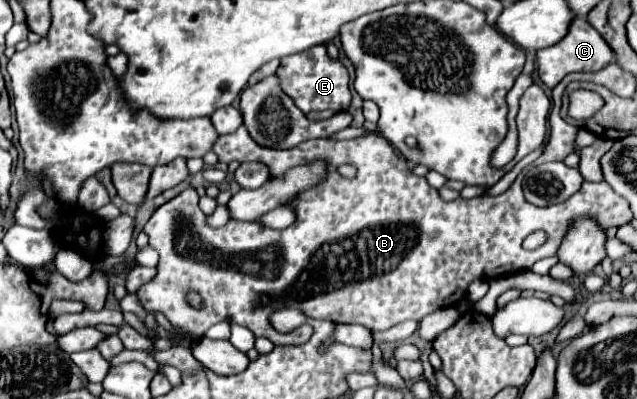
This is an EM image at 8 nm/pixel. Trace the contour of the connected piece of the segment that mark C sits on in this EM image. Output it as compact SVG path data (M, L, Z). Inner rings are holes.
M576 18L572 22L572 30L568 32L568 38L564 38L564 42L550 46L550 48L544 48L544 50L538 50L538 74L540 74L540 80L548 88L554 88L562 82L562 78L566 74L596 72L596 70L602 70L604 66L612 64L614 58L616 58L614 50L606 44L606 40L600 36L600 32L594 30L586 20Z

